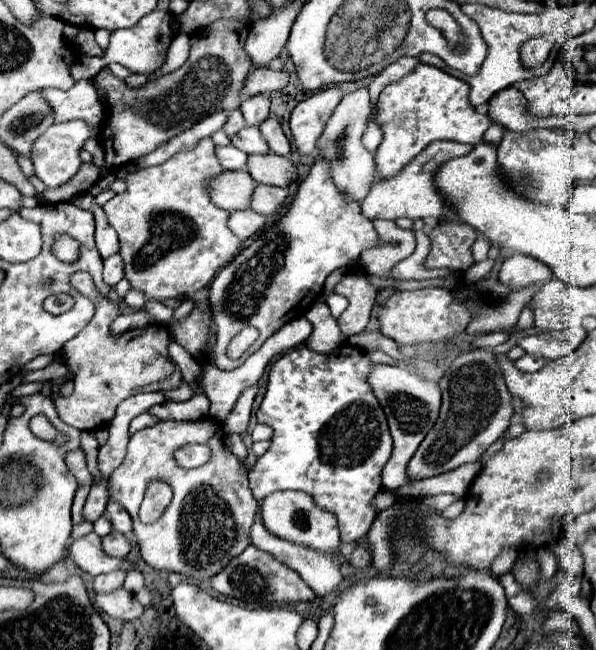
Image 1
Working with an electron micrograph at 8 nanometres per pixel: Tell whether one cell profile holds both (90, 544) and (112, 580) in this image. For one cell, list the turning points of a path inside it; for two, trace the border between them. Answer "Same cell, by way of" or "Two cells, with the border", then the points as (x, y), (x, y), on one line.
Two cells, with the border (96, 577), (100, 574), (105, 574), (117, 570), (118, 568), (121, 568), (123, 566), (126, 566), (127, 571)

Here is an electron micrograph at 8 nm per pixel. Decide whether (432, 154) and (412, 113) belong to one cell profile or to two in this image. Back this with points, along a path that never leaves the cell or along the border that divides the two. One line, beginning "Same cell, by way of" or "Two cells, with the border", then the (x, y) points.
Two cells, with the border (376, 176), (392, 178), (392, 176), (399, 174), (400, 170), (418, 156), (428, 144), (438, 140), (461, 142), (473, 147)

